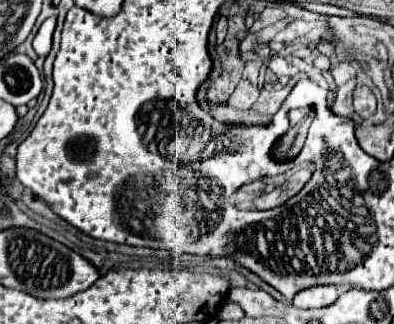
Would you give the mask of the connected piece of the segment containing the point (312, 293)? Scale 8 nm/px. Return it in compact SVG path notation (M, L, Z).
M314 286L314 288L306 288L302 292L298 292L294 296L294 306L296 308L326 308L330 304L334 304L334 300L338 300L338 288L336 286Z

